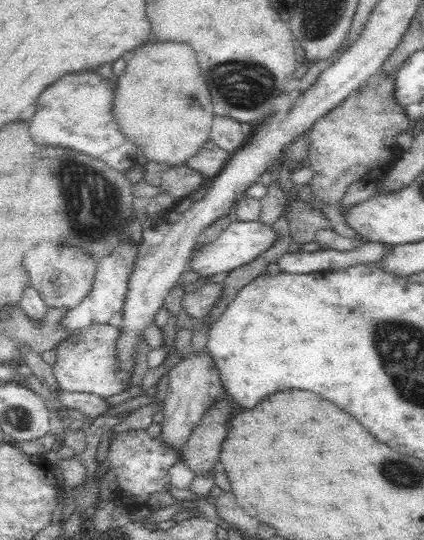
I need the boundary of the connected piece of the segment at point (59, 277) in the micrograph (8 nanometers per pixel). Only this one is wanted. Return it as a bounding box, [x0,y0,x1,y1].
[23,246,97,308]

